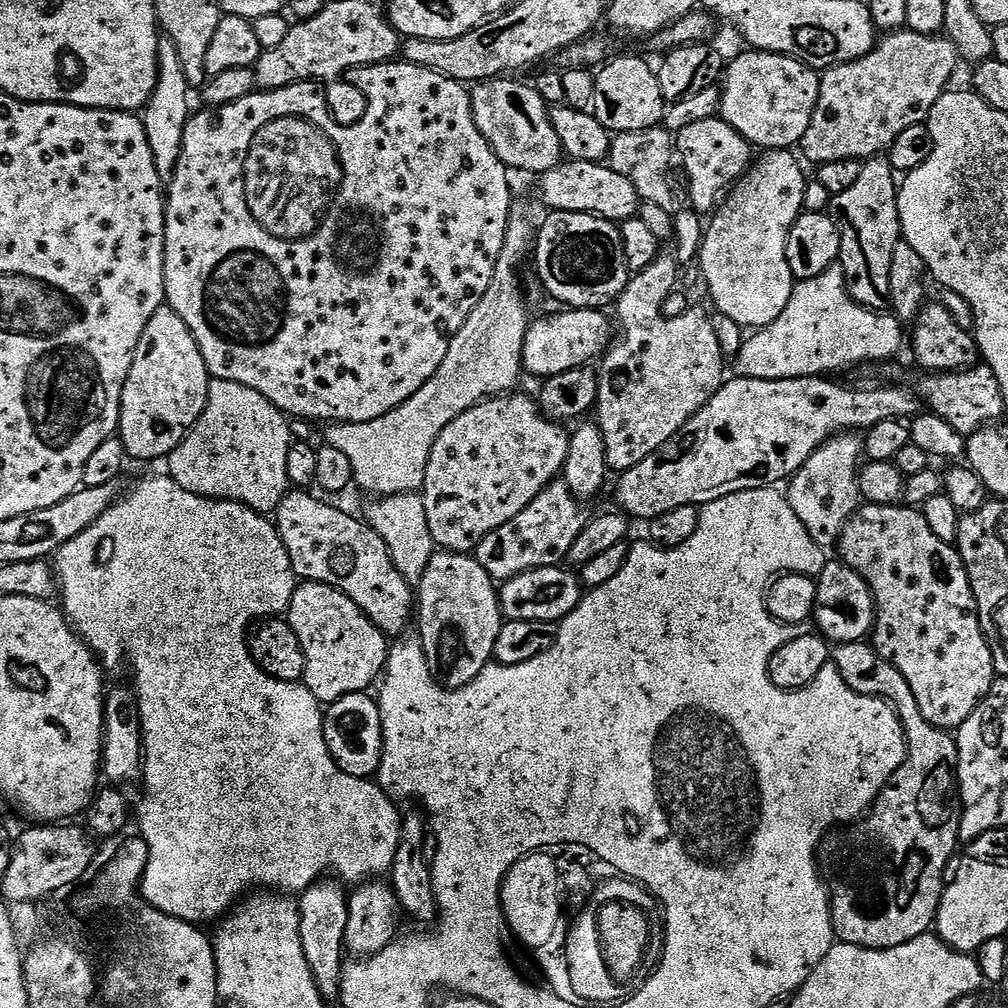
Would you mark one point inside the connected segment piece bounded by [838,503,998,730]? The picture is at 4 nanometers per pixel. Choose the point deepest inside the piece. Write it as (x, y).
(926, 625)

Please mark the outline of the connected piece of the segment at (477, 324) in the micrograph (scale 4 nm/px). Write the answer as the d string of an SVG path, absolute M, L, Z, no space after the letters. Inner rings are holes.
M513 215L508 221L508 228L504 231L504 245L498 254L498 262L492 271L492 281L486 294L482 294L470 318L466 318L458 334L454 334L446 350L446 358L442 358L442 366L438 366L434 378L430 378L430 382L426 382L426 386L422 386L418 394L414 394L405 404L399 404L394 410L382 414L380 420L353 424L332 422L327 425L326 443L342 450L342 454L350 458L352 479L357 489L360 487L364 492L373 492L371 495L376 498L401 496L403 492L419 493L424 487L426 462L430 462L430 450L438 434L446 430L448 423L458 418L458 414L470 410L475 404L481 404L483 400L490 400L494 396L503 396L515 389L512 387L519 382L520 376L522 377L524 363L522 346L530 323L530 315L528 316L527 310L524 309L524 300L520 297L520 280L516 275L520 272L520 263L523 262L524 255L527 252L529 255L533 240L534 228L531 228L522 217Z

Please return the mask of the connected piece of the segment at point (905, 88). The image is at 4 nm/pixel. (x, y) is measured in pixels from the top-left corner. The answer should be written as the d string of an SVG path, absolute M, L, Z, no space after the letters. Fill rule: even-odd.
M899 30L885 35L870 54L849 64L823 69L820 76L820 97L810 118L810 126L799 143L799 147L804 148L803 159L813 160L813 165L819 166L839 160L863 162L887 153L902 130L910 130L910 126L927 121L938 98L949 87L948 79L956 64L958 65L956 48L943 35L923 36Z

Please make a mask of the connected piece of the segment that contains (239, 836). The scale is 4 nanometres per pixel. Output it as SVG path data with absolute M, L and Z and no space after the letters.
M161 474L153 480L142 481L129 496L121 495L96 522L82 530L78 538L70 538L70 542L66 542L66 546L56 552L54 571L59 599L64 599L62 611L76 635L105 665L118 663L125 652L136 671L136 709L140 711L140 735L144 741L144 801L140 804L139 835L148 847L148 861L138 892L141 897L144 895L148 903L145 905L149 909L200 926L205 923L203 920L219 921L237 903L238 898L257 886L268 890L283 890L288 894L301 894L325 873L335 874L344 882L349 880L352 886L391 873L394 854L400 845L402 816L399 811L396 813L391 798L384 793L387 791L379 783L371 779L354 778L354 774L346 774L336 765L326 746L325 709L320 700L314 698L314 694L310 694L303 683L275 680L267 676L257 666L252 651L248 649L250 625L287 613L298 583L290 554L280 537L280 529L267 515L233 500L215 500L190 494L190 490L182 490L182 486L178 486L178 482L174 482L171 476Z

